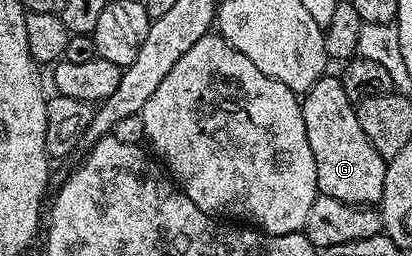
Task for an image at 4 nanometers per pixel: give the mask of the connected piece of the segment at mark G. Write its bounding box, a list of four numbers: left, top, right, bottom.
[301,74,387,205]

